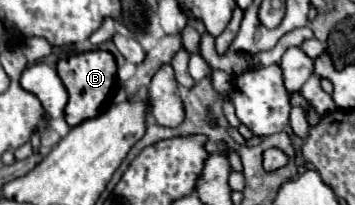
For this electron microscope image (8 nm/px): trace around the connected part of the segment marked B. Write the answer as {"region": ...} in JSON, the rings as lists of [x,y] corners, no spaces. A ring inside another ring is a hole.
{"region":[[[96,49],[96,51],[86,51],[86,53],[78,53],[78,55],[60,59],[56,65],[56,71],[68,91],[66,123],[70,127],[76,127],[76,125],[84,123],[86,119],[92,119],[92,117],[98,117],[100,113],[104,113],[118,93],[116,61],[114,61],[112,53],[108,53],[108,51]]]}

